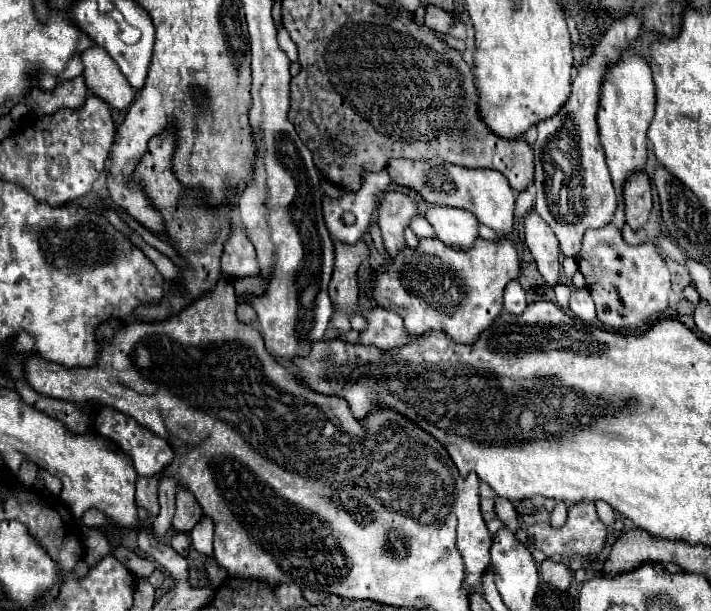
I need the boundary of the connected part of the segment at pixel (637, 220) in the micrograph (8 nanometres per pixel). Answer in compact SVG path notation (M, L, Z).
M646 171L632 173L624 183L622 195L624 195L626 223L632 229L642 229L652 209L652 189L650 189L650 179Z

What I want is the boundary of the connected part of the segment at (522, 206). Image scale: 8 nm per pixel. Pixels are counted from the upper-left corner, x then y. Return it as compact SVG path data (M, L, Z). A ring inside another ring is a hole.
M528 190L519 193L515 203L515 213L518 217L523 217L533 206L535 195Z

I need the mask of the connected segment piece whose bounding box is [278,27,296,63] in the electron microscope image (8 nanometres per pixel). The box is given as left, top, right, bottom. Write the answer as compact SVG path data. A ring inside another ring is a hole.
M284 27L278 29L278 45L280 45L280 49L288 55L290 63L294 63L294 61L296 61L296 45L294 45L292 39L286 35L286 29L284 29Z

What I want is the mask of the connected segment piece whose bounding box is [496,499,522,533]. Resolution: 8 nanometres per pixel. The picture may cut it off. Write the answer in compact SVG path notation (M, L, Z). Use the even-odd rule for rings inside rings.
M496 499L496 513L512 533L522 529L522 525L518 523L518 515L514 511L514 505L508 499Z

